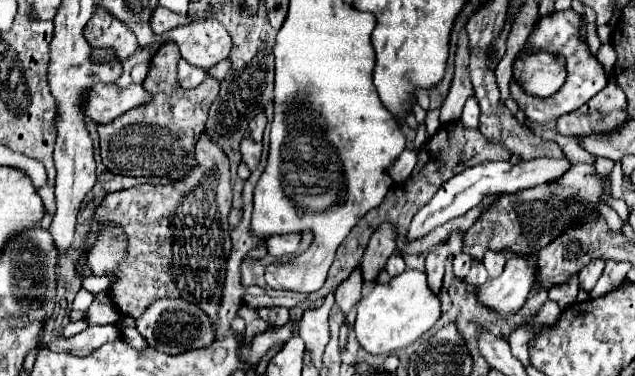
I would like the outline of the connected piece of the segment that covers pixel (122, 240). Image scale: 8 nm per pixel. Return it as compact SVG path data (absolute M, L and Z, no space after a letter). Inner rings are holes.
M104 225L104 233L96 237L96 245L88 251L88 267L92 275L106 275L128 257L128 237L120 225Z

